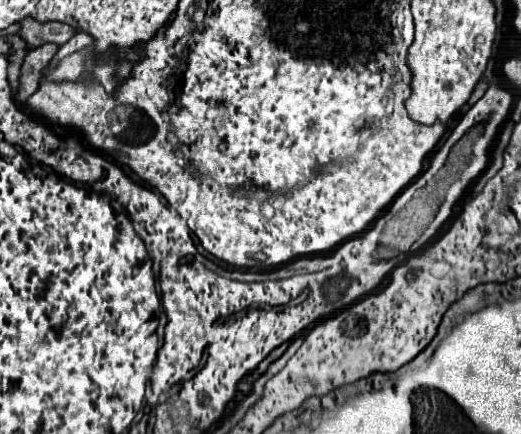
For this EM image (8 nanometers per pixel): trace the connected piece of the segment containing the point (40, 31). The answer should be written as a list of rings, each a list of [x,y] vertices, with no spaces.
[[[26,17],[22,21],[22,29],[20,35],[26,39],[26,43],[30,45],[30,49],[42,45],[42,43],[56,43],[56,45],[64,45],[72,35],[76,33],[74,27],[60,23],[60,21],[46,21],[46,23],[38,23],[32,17]]]

